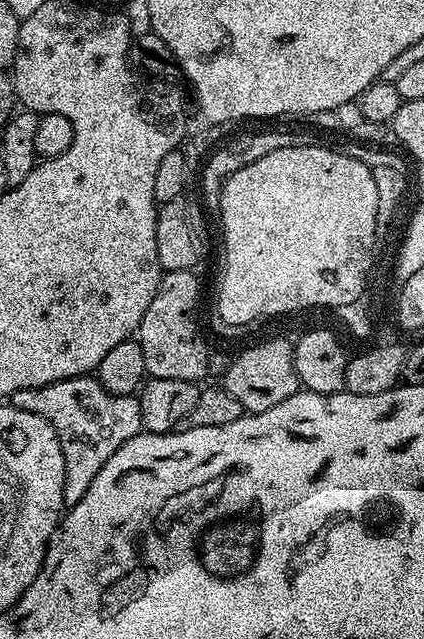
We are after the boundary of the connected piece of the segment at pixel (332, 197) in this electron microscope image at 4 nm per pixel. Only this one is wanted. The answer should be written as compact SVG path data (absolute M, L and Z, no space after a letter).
M308 143L281 147L262 155L261 159L242 167L241 171L222 182L217 210L221 227L227 230L227 269L225 284L221 287L221 307L227 321L247 321L247 317L259 317L259 313L275 313L276 310L291 309L291 305L311 305L311 301L351 301L351 297L359 293L359 285L363 285L363 265L367 265L369 246L374 243L371 236L377 233L381 225L377 219L377 183L373 183L370 165L353 159L338 148L335 149Z

